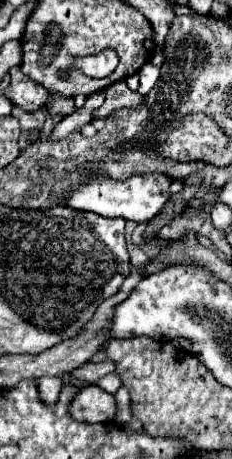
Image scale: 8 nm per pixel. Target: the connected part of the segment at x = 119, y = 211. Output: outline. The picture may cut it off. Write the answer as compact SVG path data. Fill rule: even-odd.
M140 173L140 175L132 175L126 181L94 179L92 183L70 191L66 195L66 203L74 209L94 211L94 213L100 213L106 217L124 217L124 219L132 219L136 223L146 223L168 203L170 185L172 185L172 179L162 173Z

